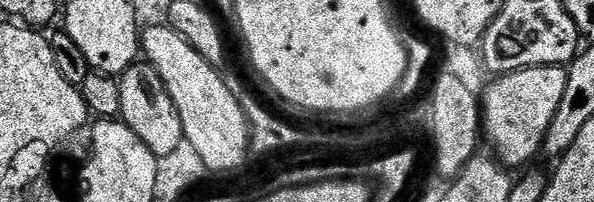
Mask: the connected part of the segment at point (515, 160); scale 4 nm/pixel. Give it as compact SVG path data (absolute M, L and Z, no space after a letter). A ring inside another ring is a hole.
M564 67L524 68L518 72L498 75L497 80L481 100L481 123L483 136L493 149L492 155L506 169L524 169L528 160L533 160L544 149L551 118L563 102L563 90L567 90L568 71Z

